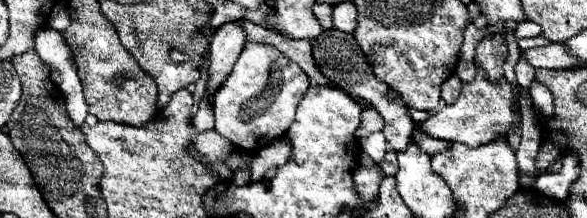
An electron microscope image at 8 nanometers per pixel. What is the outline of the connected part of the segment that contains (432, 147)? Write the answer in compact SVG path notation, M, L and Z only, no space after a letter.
M418 129L414 131L414 139L416 139L416 145L418 145L424 153L428 153L430 157L436 155L436 153L444 153L444 151L450 149L450 143L448 143L448 141L432 139L432 137L428 137L426 133L420 133Z

